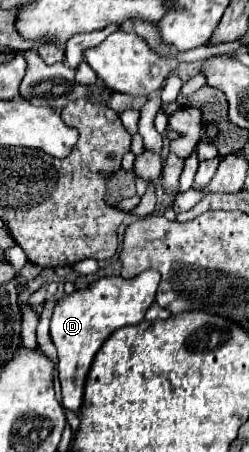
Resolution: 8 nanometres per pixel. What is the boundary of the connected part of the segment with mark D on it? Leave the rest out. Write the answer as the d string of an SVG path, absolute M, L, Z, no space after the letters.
M150 269L132 279L102 277L94 281L90 287L58 299L50 321L50 337L58 349L58 373L62 385L62 401L66 409L80 409L86 375L90 371L96 351L116 329L144 321L144 313L154 303L158 283L160 273Z

